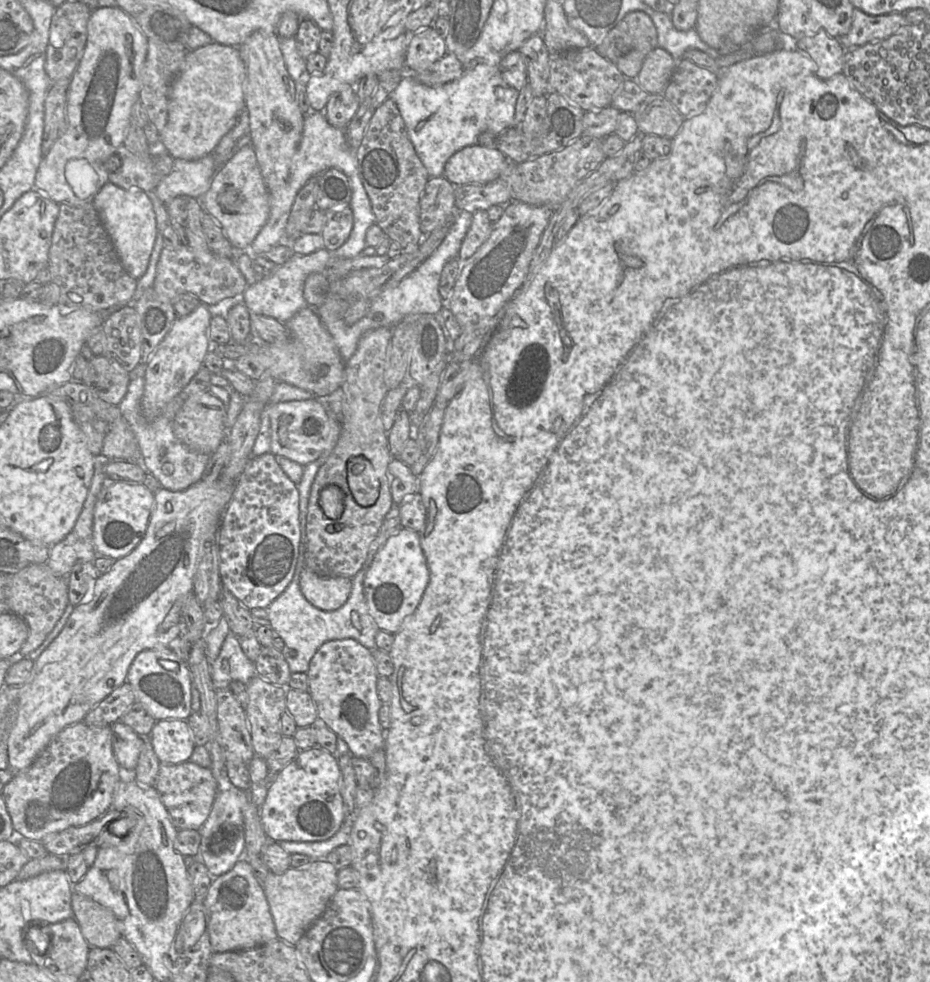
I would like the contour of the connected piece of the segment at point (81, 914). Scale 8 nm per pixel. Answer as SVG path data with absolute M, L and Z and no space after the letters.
M73 892L71 907L73 917L90 947L112 948L122 936L121 925L115 915L92 899Z

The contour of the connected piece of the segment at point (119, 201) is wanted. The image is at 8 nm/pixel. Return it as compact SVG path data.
M104 184L92 201L124 269L135 279L146 271L158 233L151 199L140 188L124 189Z

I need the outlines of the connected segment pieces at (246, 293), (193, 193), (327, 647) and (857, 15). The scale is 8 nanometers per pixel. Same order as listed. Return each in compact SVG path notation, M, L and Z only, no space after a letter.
M325 249L316 250L310 254L294 254L287 262L277 265L274 270L268 271L258 282L247 285L241 295L241 301L252 313L271 317L281 323L286 323L299 310L308 306L304 297L304 283L311 273L320 273L327 279L341 279L352 271L363 268L382 267L389 261L384 255L361 256L342 258L332 251Z
M213 154L190 161L175 158L172 171L160 181L155 192L165 205L181 195L200 200L215 174Z
M354 639L326 641L313 655L306 674L309 684L308 692L316 705L319 722L342 738L354 757L368 759L375 751L384 750L386 736L378 717L382 702L377 693L377 680L382 676L379 676L376 670L371 650Z
M854 8L849 32L840 38L844 49L853 49L885 40L909 25L905 14L890 13L872 16Z

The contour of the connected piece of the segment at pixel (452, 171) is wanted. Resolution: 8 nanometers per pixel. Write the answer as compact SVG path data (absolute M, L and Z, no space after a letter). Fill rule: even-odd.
M473 144L455 152L446 162L443 175L454 185L486 184L496 180L509 163L496 147Z

